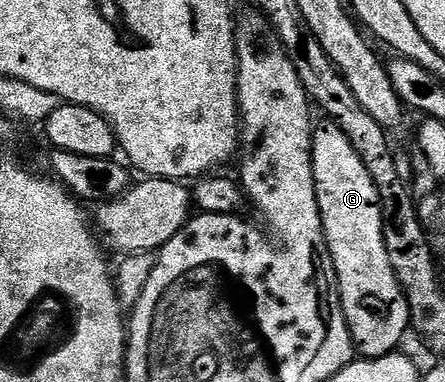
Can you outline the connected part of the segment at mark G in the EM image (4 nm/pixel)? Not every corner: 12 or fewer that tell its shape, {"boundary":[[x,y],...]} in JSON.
{"boundary":[[339,127],[314,129],[323,239],[360,357],[400,347],[407,296],[378,188]]}

